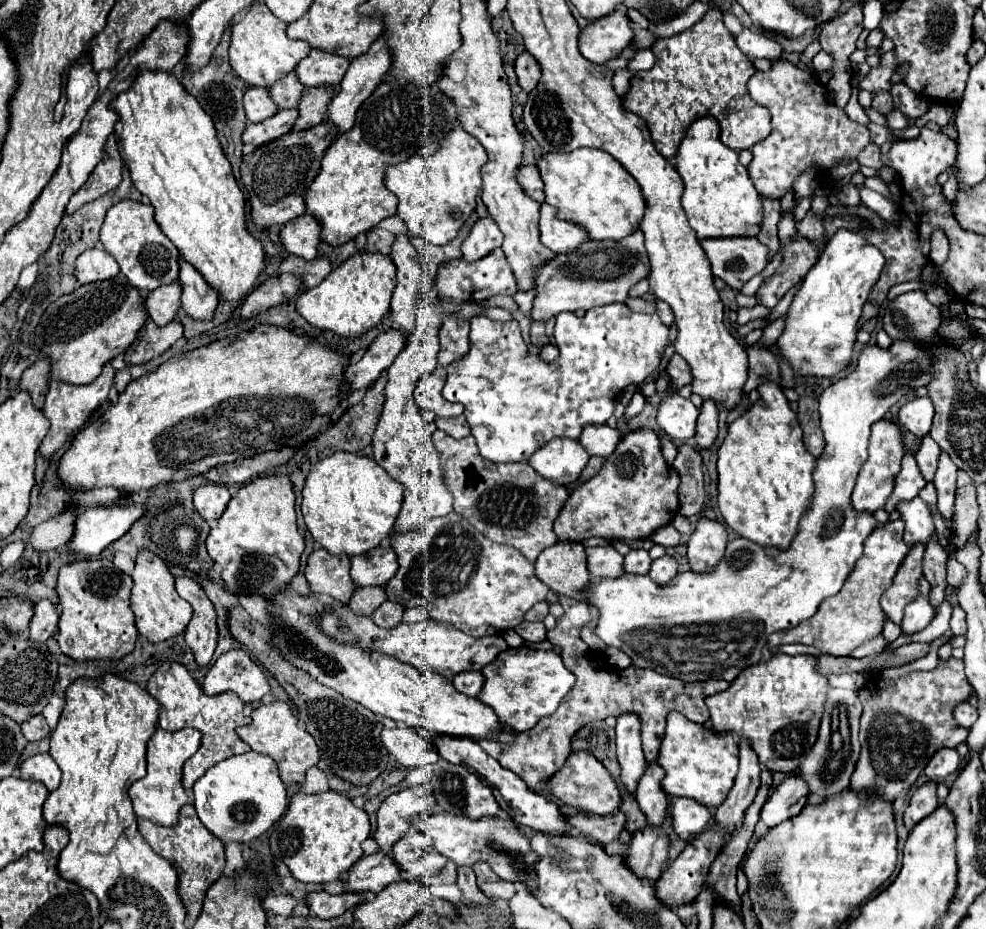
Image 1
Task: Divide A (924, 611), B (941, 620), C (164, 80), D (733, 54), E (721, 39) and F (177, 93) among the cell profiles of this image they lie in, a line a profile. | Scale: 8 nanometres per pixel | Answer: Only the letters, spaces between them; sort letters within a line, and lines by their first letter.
A
B
C F
D E

